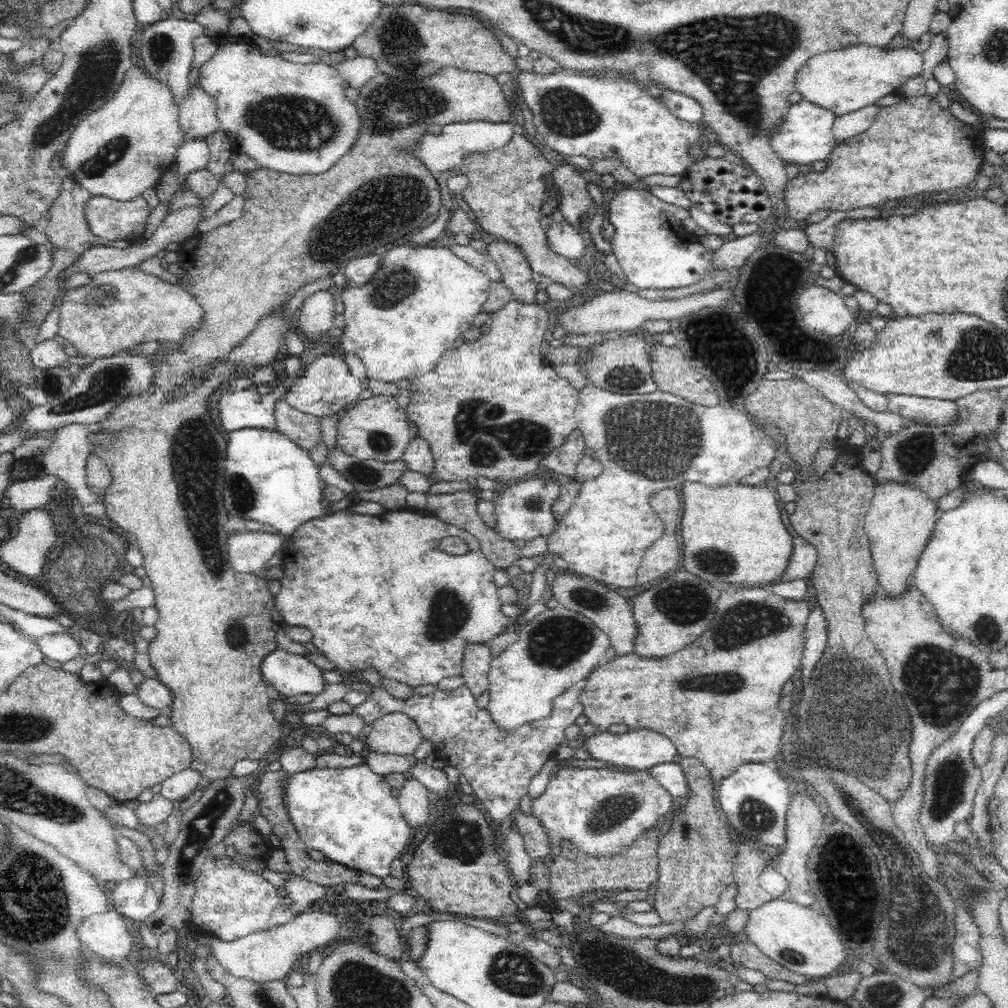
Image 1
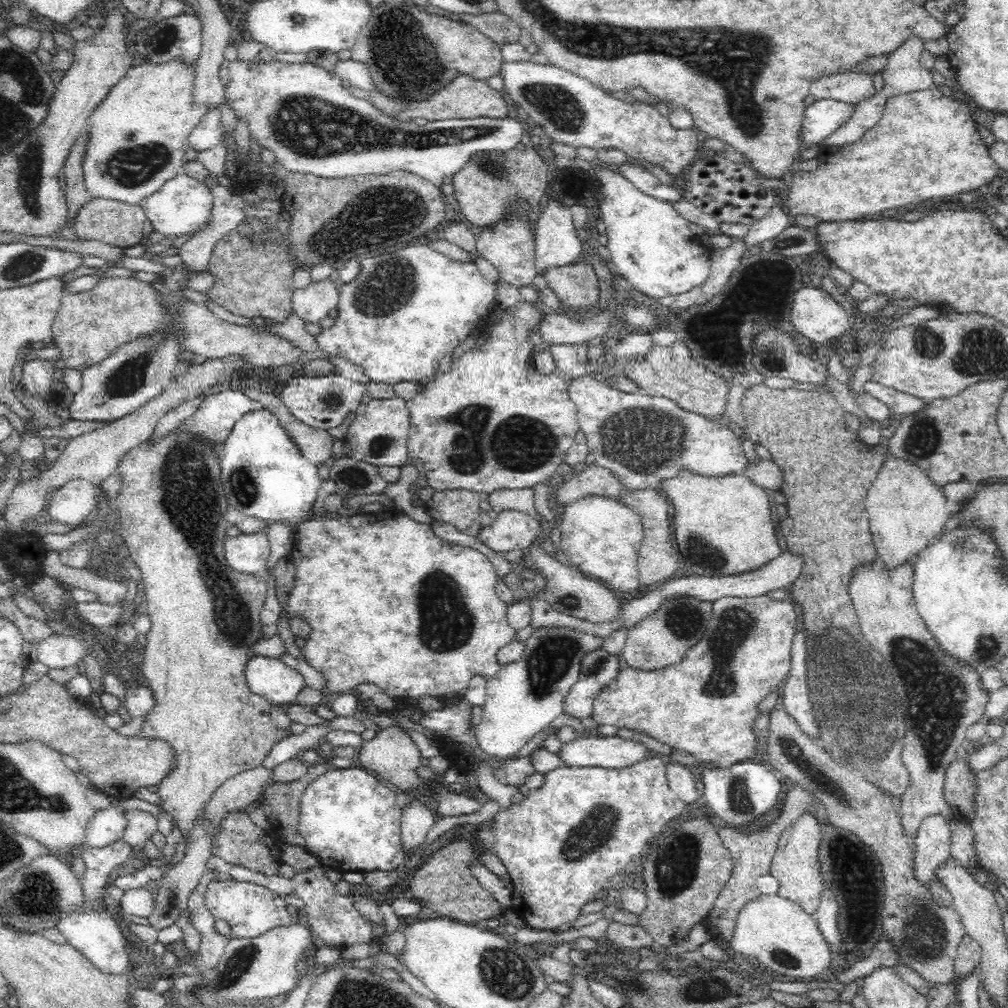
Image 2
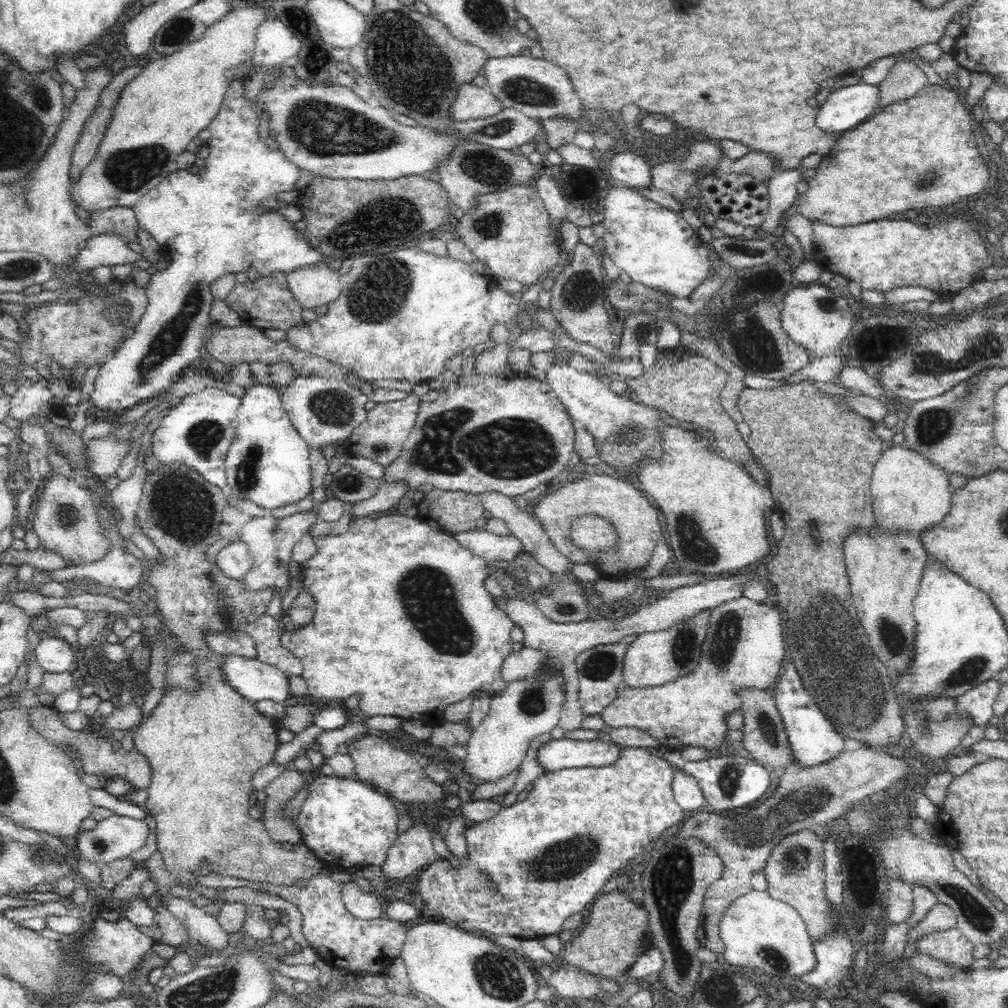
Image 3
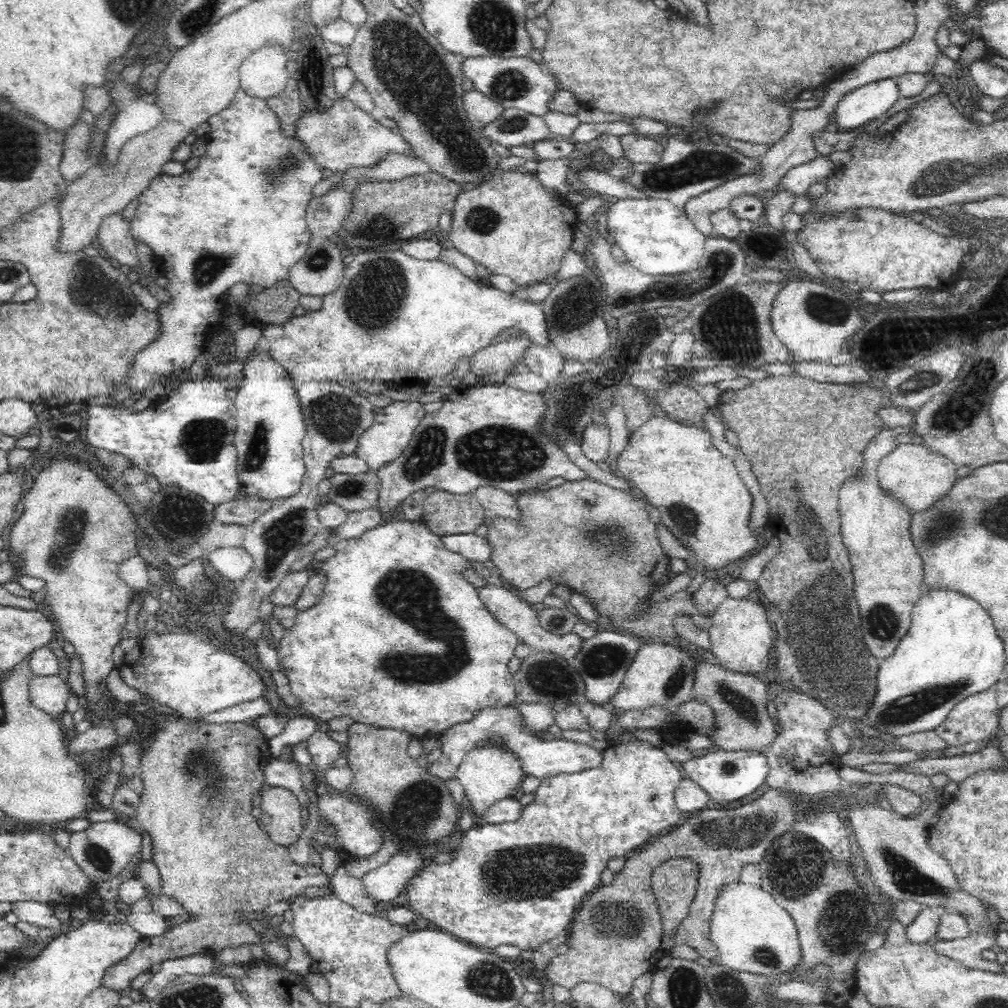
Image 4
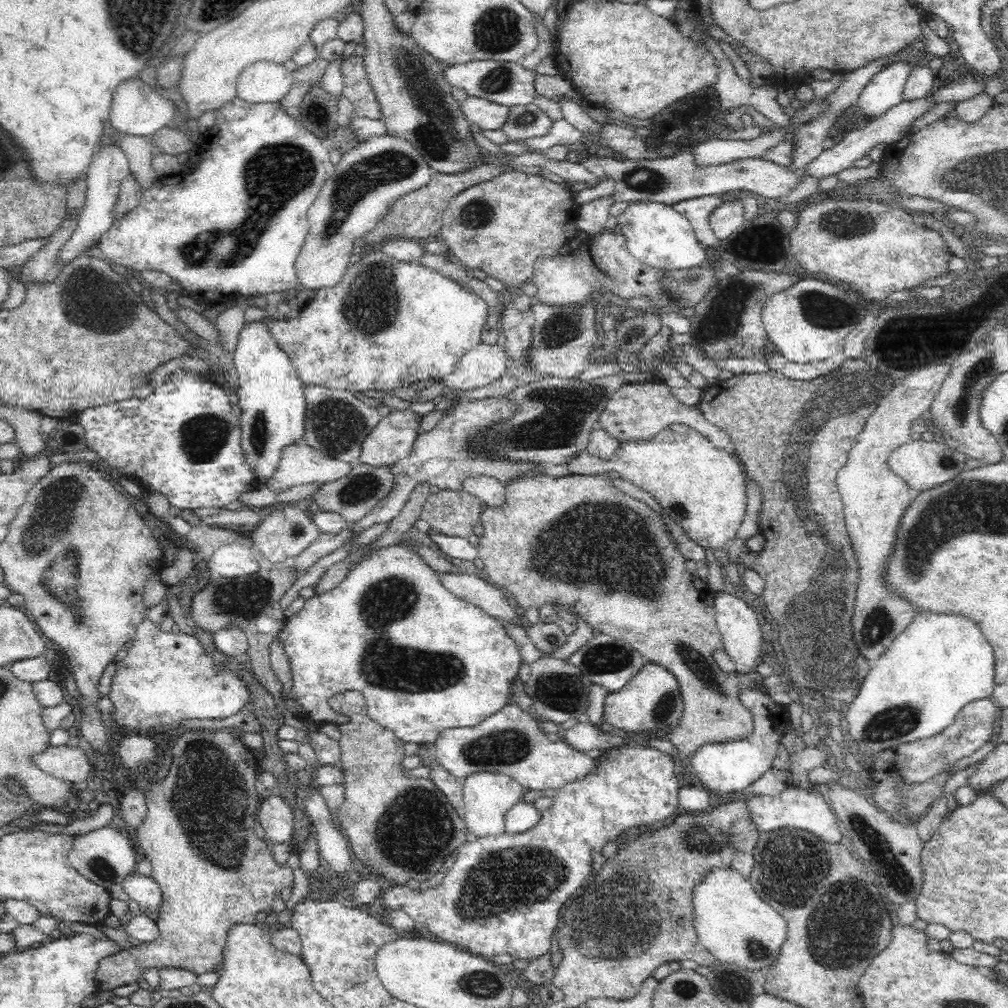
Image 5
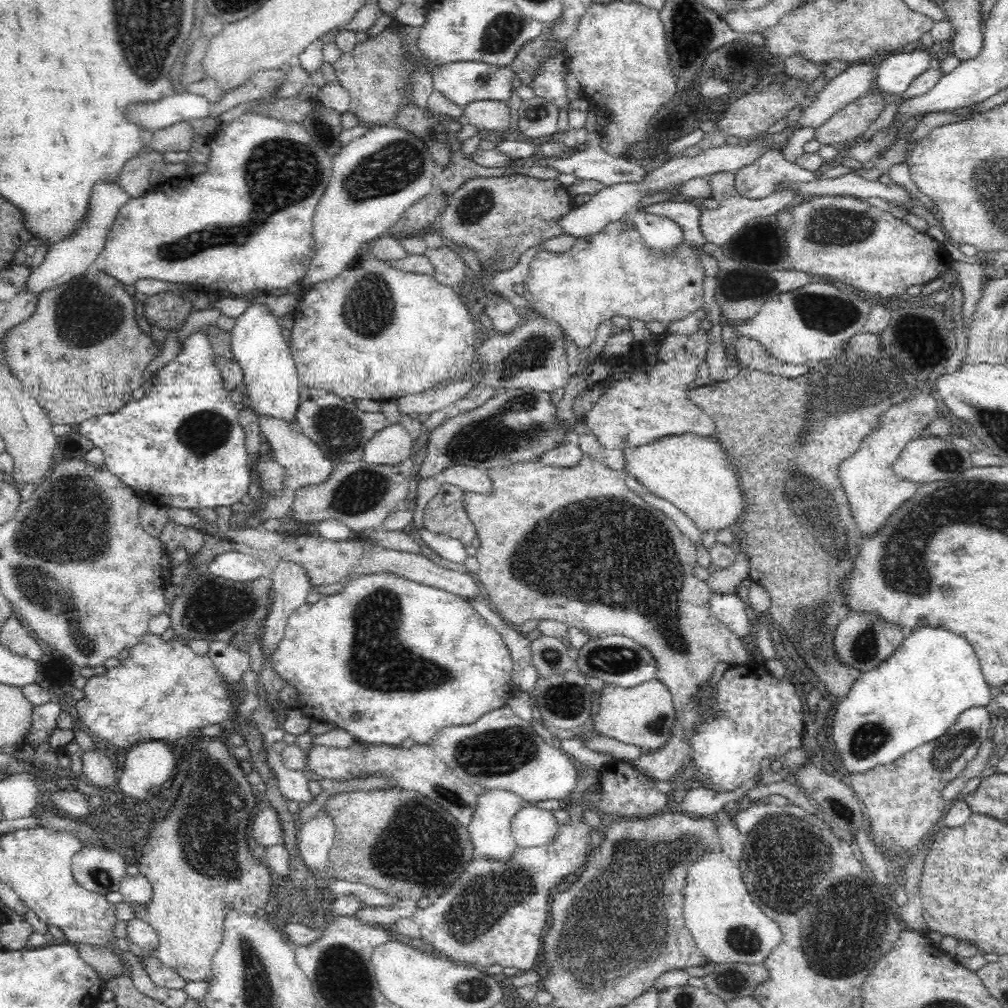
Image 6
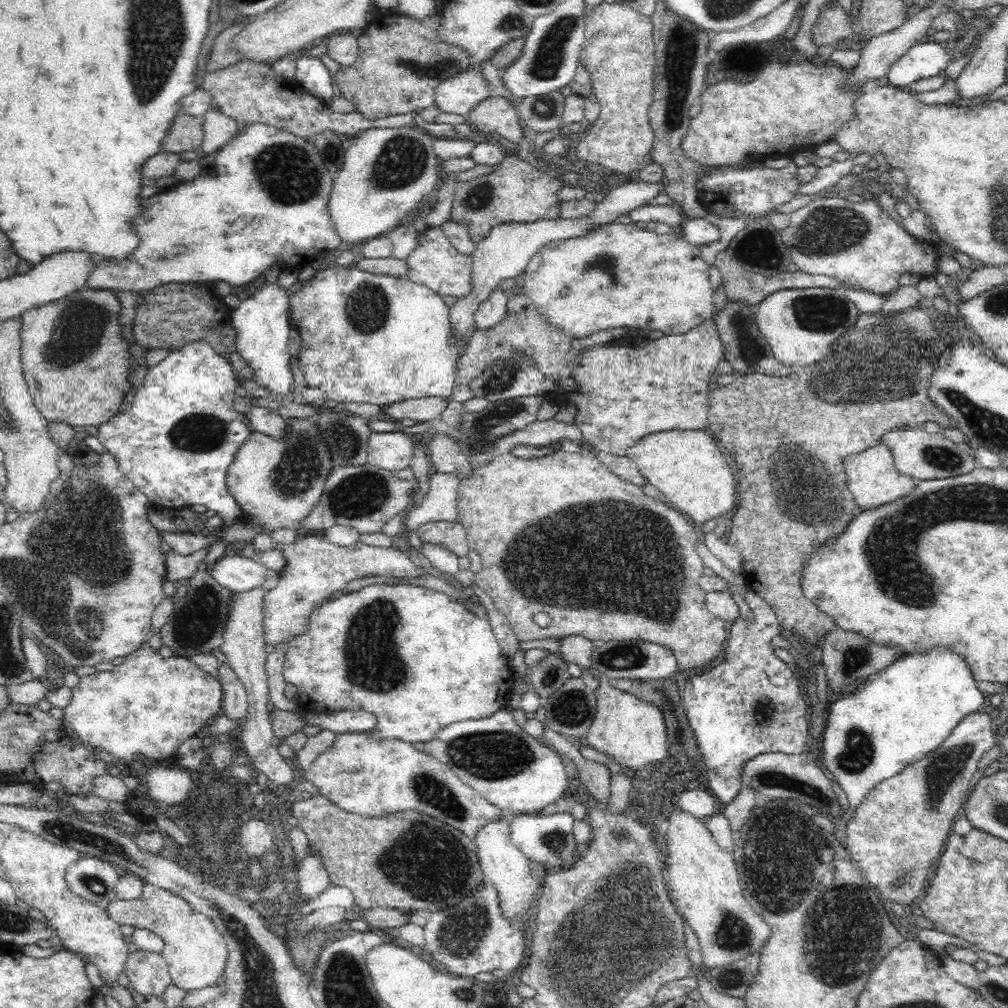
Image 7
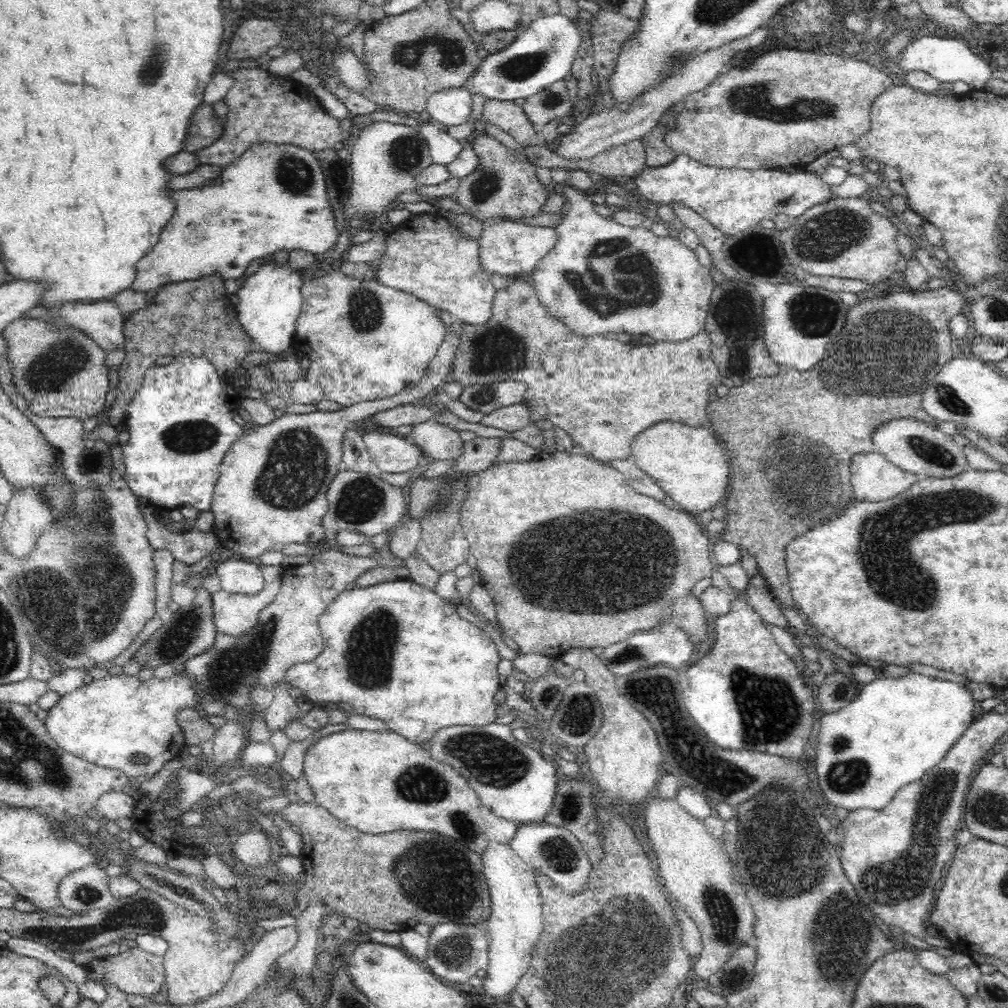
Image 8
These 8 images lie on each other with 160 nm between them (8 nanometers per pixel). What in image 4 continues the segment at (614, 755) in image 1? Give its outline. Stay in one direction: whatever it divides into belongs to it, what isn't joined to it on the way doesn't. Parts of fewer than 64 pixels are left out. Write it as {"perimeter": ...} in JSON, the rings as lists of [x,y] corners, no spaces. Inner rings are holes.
{"perimeter":[[[486,706],[474,714],[470,722],[454,724],[439,736],[442,744],[442,756],[427,768],[430,774],[444,782],[449,782],[455,777],[461,761],[470,753],[474,746],[478,746],[483,738],[502,739],[510,750],[522,760],[521,767],[526,775],[532,775],[541,780],[560,773],[572,774],[581,770],[593,769],[602,766],[604,761],[603,747],[590,746],[580,742],[570,742],[561,737],[550,742],[541,735],[526,734],[519,729],[522,722],[518,711],[513,706],[494,707]]]}

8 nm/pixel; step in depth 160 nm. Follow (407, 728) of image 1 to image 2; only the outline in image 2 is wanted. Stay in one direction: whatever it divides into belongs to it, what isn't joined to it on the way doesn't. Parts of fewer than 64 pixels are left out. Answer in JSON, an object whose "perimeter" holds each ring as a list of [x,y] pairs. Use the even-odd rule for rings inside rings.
{"perimeter":[[[392,726],[376,731],[372,740],[364,741],[361,745],[359,761],[369,772],[398,791],[407,792],[418,788],[416,769],[421,766],[421,753],[416,742],[406,734],[404,727]]]}

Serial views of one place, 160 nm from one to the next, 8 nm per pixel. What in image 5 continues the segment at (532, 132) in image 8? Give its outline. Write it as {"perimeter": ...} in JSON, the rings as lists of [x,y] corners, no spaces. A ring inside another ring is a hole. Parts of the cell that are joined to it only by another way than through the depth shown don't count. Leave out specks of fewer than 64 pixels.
{"perimeter":[[[468,95],[461,102],[461,109],[472,126],[480,130],[498,130],[507,121],[510,108]]]}

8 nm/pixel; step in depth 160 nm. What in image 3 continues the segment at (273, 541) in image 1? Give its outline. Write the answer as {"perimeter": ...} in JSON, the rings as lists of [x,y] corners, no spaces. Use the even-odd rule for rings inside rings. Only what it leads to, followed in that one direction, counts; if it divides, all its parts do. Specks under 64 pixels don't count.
{"perimeter":[[[242,539],[222,548],[216,557],[216,564],[228,577],[240,581],[248,574],[254,559],[248,545]]]}

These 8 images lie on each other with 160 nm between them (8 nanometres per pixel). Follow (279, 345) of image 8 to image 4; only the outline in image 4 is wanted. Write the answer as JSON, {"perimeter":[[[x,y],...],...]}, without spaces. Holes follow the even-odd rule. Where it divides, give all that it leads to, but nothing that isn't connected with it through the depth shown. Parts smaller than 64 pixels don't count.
{"perimeter":[[[267,353],[251,355],[244,360],[244,380],[235,398],[236,422],[234,446],[238,483],[247,496],[267,501],[296,496],[302,488],[306,465],[304,460],[304,419],[286,370]]]}

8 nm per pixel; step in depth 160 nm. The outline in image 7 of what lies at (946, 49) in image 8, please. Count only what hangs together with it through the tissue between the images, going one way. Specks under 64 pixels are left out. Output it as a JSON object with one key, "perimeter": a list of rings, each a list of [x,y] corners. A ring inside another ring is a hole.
{"perimeter":[[[916,43],[890,65],[883,82],[907,90],[917,80],[942,74],[952,60],[940,43]]]}

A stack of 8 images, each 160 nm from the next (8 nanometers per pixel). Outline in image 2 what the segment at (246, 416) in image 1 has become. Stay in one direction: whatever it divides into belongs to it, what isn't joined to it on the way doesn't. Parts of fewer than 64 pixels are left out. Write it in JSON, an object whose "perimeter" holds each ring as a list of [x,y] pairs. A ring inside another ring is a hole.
{"perimeter":[[[227,389],[206,397],[196,412],[179,426],[185,426],[194,434],[201,434],[202,438],[212,442],[217,447],[221,460],[223,442],[234,428],[235,422],[246,414],[264,409],[264,405],[258,399],[253,399],[244,391]]]}

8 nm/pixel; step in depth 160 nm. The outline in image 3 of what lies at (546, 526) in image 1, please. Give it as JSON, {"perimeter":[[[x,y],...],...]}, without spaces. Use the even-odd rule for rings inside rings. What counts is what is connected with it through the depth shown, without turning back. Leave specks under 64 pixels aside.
{"perimeter":[[[474,529],[470,532],[452,534],[462,546],[477,554],[487,562],[505,560],[513,563],[513,559],[524,550],[520,539],[512,534],[506,536],[493,535],[486,529]]]}

